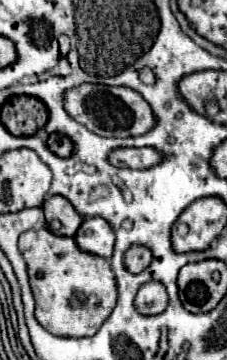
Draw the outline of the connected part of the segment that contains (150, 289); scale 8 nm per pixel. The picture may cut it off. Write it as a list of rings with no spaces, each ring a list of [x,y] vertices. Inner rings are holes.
[[[149,281],[145,283],[137,297],[135,297],[135,307],[141,315],[157,315],[157,313],[163,313],[165,307],[167,307],[167,291],[161,283],[157,281]]]

